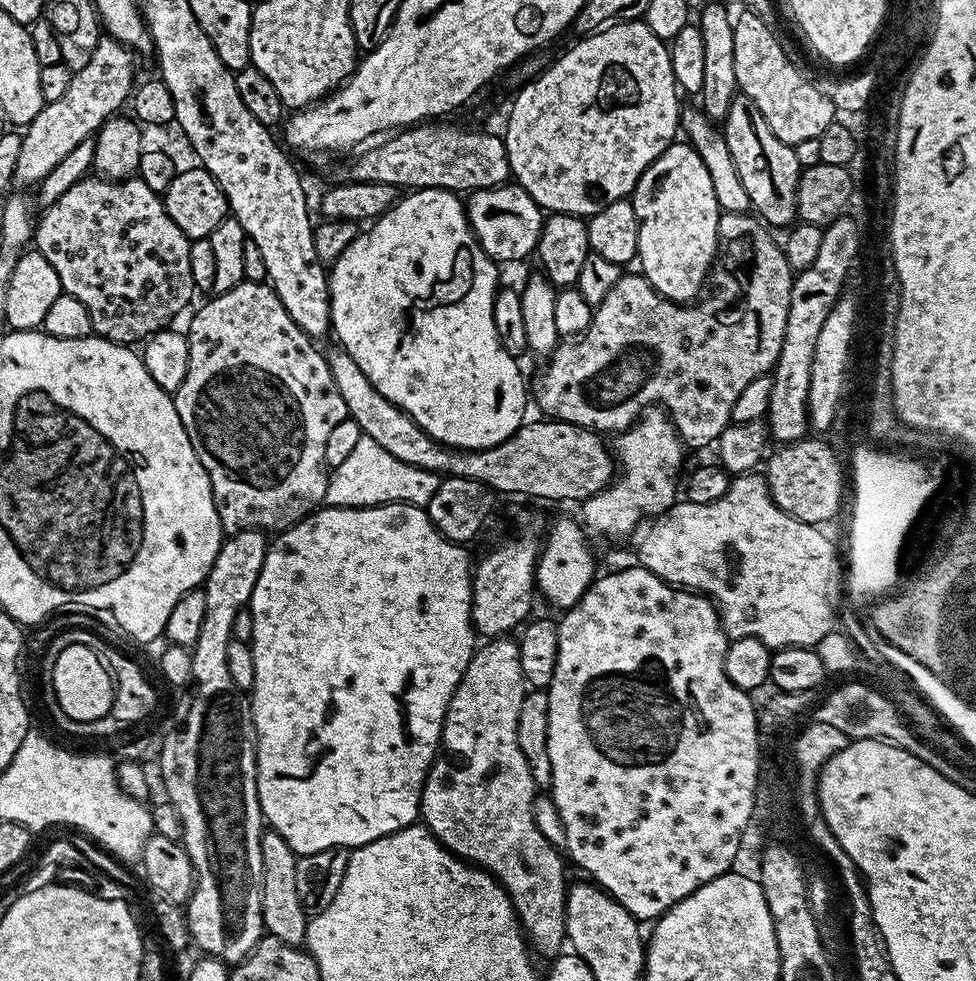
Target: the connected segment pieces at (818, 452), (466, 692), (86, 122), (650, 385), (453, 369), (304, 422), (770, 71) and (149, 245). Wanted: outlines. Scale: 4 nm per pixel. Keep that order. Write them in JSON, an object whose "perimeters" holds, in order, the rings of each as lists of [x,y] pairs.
{"perimeters":[[[[805,438],[797,440],[795,444],[777,447],[777,452],[767,457],[766,479],[774,502],[779,508],[786,510],[786,514],[807,524],[824,526],[827,520],[832,520],[839,514],[840,503],[843,500],[845,503],[846,472],[845,469],[844,472],[840,469],[840,460],[836,457],[835,450],[824,438],[812,439]]],[[[511,635],[497,636],[484,642],[472,653],[470,662],[454,690],[444,715],[444,729],[440,732],[440,749],[428,776],[420,799],[419,819],[429,828],[446,850],[461,860],[475,864],[489,872],[506,890],[514,906],[520,926],[533,953],[552,958],[565,947],[564,884],[565,857],[561,849],[544,837],[536,821],[538,789],[526,766],[522,746],[518,746],[518,709],[526,691],[522,662],[518,662],[518,643]]],[[[101,38],[94,50],[94,58],[90,58],[90,62],[86,62],[86,66],[82,66],[82,70],[72,74],[72,81],[66,94],[62,94],[62,98],[57,98],[55,102],[45,104],[38,114],[38,118],[34,118],[23,129],[24,141],[22,150],[18,153],[18,166],[14,179],[17,185],[19,183],[39,185],[40,181],[46,178],[46,174],[50,174],[50,170],[54,170],[54,166],[58,166],[58,162],[62,162],[62,158],[66,158],[66,154],[70,154],[70,150],[74,150],[74,146],[78,146],[78,142],[95,137],[103,124],[111,116],[117,115],[123,109],[120,108],[123,104],[125,107],[129,103],[134,81],[137,79],[136,64],[132,59],[134,59],[134,53],[131,48],[126,47],[118,40]]],[[[721,211],[720,225],[717,228],[719,248],[716,251],[715,260],[710,271],[712,293],[709,296],[706,296],[707,294],[701,295],[695,302],[676,303],[664,296],[660,296],[644,275],[621,275],[620,280],[606,294],[606,298],[602,298],[602,302],[595,305],[592,321],[587,330],[580,336],[565,339],[557,344],[550,359],[545,363],[549,364],[544,368],[544,376],[538,377],[533,384],[531,381],[530,392],[531,395],[532,392],[536,395],[536,404],[544,411],[541,413],[545,417],[565,420],[583,428],[593,429],[601,434],[609,434],[608,432],[619,434],[627,428],[631,428],[644,415],[646,410],[651,409],[653,406],[659,406],[663,411],[667,412],[669,420],[676,427],[676,433],[680,435],[681,441],[689,449],[704,448],[707,444],[708,447],[715,445],[717,438],[722,434],[722,430],[732,423],[734,402],[738,402],[742,390],[746,390],[746,386],[750,386],[750,382],[754,382],[754,378],[769,375],[772,369],[775,368],[776,359],[782,350],[782,338],[786,334],[786,314],[790,310],[790,290],[792,289],[794,271],[784,256],[781,241],[779,239],[776,241],[767,231],[771,232],[755,215],[748,212]]],[[[421,188],[409,191],[397,199],[395,206],[382,216],[367,225],[342,250],[342,254],[330,266],[328,272],[328,292],[332,295],[332,332],[337,336],[339,347],[348,351],[350,358],[358,362],[362,374],[370,378],[370,382],[382,393],[387,400],[394,402],[406,413],[411,420],[418,422],[430,438],[439,444],[446,444],[449,448],[468,448],[471,452],[479,448],[498,446],[510,434],[520,429],[525,423],[524,392],[526,396],[526,380],[520,373],[517,357],[511,356],[502,346],[498,338],[498,330],[494,330],[494,298],[498,291],[496,284],[497,261],[482,250],[468,224],[468,213],[463,199],[455,192],[448,192],[444,188]]],[[[245,280],[244,283],[231,288],[229,292],[222,292],[211,298],[213,300],[209,304],[202,305],[193,314],[192,321],[189,322],[188,328],[186,327],[190,346],[190,366],[186,366],[186,378],[182,378],[182,386],[178,386],[172,401],[178,410],[178,418],[190,438],[190,446],[194,446],[194,454],[198,454],[210,478],[221,529],[228,534],[245,532],[251,528],[265,534],[279,534],[285,532],[287,528],[294,527],[299,520],[305,520],[324,504],[329,477],[324,462],[326,438],[334,431],[334,426],[338,426],[338,422],[349,419],[346,402],[342,402],[342,394],[338,394],[338,386],[334,386],[334,374],[330,374],[327,355],[323,351],[319,352],[316,349],[319,347],[312,337],[302,331],[298,322],[290,318],[290,314],[286,314],[286,306],[282,306],[271,284],[258,280]]],[[[747,10],[741,11],[741,16],[735,17],[732,29],[734,30],[734,78],[739,95],[750,98],[762,118],[766,118],[766,126],[774,130],[774,138],[778,138],[784,144],[795,146],[798,142],[807,142],[810,138],[819,140],[822,130],[834,122],[834,109],[830,98],[824,92],[819,83],[811,84],[800,73],[800,68],[788,57],[786,49],[780,45],[780,40],[775,36],[773,25],[762,22],[754,14]]],[[[89,174],[74,182],[58,202],[39,213],[34,224],[34,248],[54,266],[61,289],[86,306],[93,333],[115,344],[136,346],[155,332],[165,331],[192,300],[189,238],[166,214],[162,196],[139,178],[113,182]]]]}

